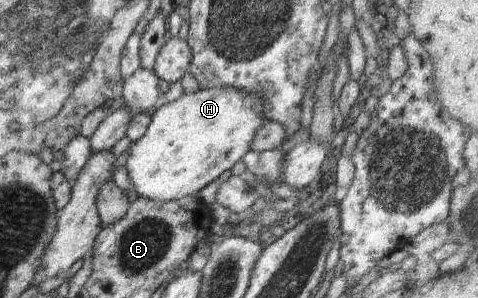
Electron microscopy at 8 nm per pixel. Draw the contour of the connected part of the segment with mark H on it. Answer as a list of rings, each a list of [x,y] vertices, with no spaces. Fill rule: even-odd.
[[[219,86],[209,89],[198,89],[193,93],[182,93],[180,98],[173,100],[172,102],[162,104],[151,112],[151,121],[147,126],[145,135],[140,138],[139,141],[132,143],[130,146],[130,156],[126,162],[125,167],[128,171],[128,176],[133,184],[133,190],[135,190],[140,197],[144,197],[155,201],[175,201],[176,199],[193,195],[196,196],[199,190],[202,190],[207,184],[210,184],[213,180],[216,180],[221,174],[224,174],[226,170],[230,170],[238,160],[242,160],[242,157],[251,150],[252,141],[256,136],[257,130],[266,122],[263,113],[263,104],[261,100],[255,94],[243,93],[240,89],[231,86]]]

